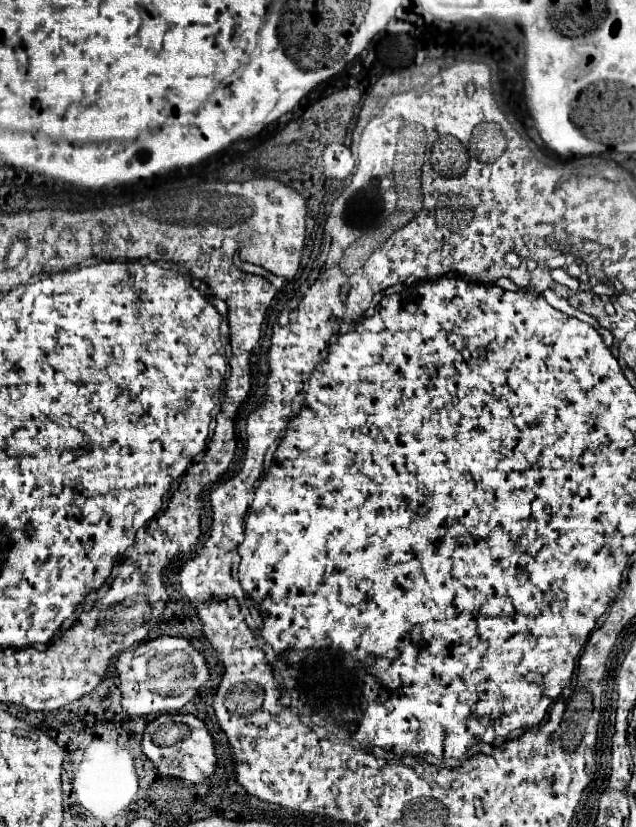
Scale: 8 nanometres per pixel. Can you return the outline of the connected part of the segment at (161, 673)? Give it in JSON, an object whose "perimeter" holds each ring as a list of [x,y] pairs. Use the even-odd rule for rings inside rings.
{"perimeter":[[[161,636],[141,642],[137,648],[123,652],[117,658],[115,668],[123,694],[121,706],[127,714],[135,716],[177,712],[197,694],[199,686],[209,680],[205,658],[191,646],[189,640],[175,636]]]}

